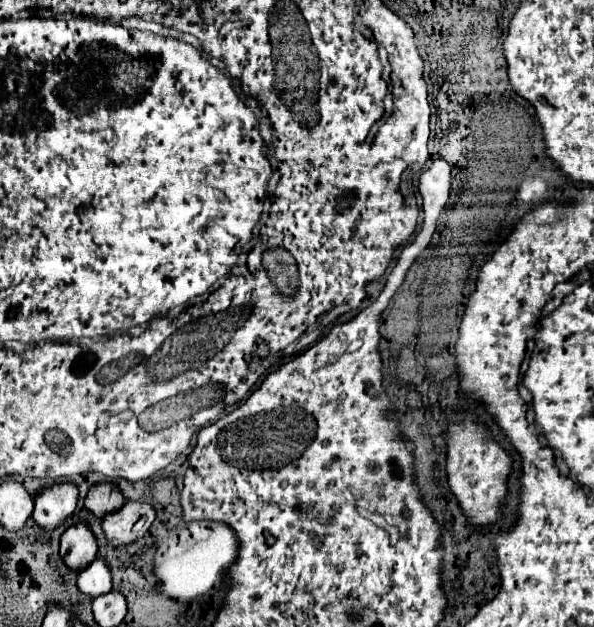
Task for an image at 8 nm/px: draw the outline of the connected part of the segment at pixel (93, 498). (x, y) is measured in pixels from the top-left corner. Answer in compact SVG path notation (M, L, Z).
M95 484L93 488L89 488L89 494L85 498L87 510L91 510L99 518L107 516L113 510L119 510L123 504L125 504L123 494L111 484Z

